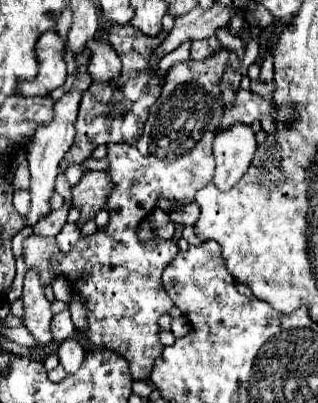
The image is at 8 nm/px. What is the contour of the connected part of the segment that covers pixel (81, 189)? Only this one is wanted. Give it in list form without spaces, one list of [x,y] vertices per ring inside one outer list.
[[[86,171],[82,181],[72,189],[74,207],[80,209],[80,219],[76,221],[82,227],[86,221],[92,221],[100,209],[106,209],[108,193],[112,191],[112,181],[106,171]]]

